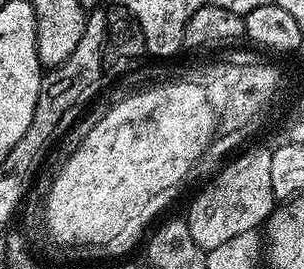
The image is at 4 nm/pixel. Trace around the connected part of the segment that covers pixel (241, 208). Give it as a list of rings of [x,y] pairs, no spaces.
[[[248,150],[233,162],[219,167],[211,181],[205,181],[196,191],[196,199],[188,206],[186,221],[194,244],[207,252],[221,247],[226,240],[251,230],[259,231],[272,215],[278,200],[270,184],[270,160],[272,150]]]

